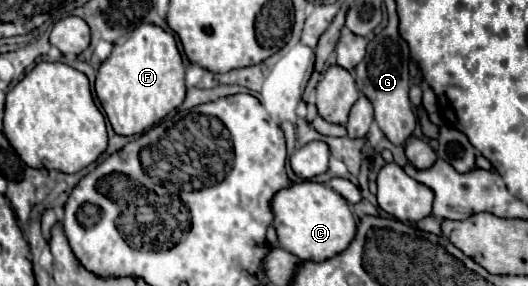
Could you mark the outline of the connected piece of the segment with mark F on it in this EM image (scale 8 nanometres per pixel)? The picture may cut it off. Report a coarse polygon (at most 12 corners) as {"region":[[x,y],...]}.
{"region":[[136,26],[96,74],[120,136],[184,100],[184,64],[160,26]]}

